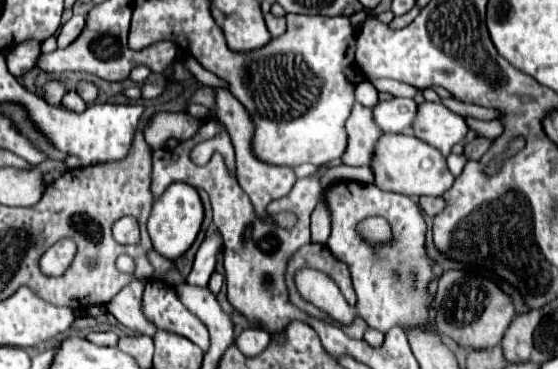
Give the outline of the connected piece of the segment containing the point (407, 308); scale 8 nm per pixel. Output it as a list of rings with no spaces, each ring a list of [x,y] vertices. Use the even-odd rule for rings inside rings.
[[[339,181],[335,185],[331,185],[325,193],[327,197],[327,205],[331,209],[331,235],[327,239],[327,247],[331,249],[331,253],[343,261],[349,271],[351,271],[351,279],[353,279],[353,287],[357,293],[357,305],[355,305],[355,313],[359,317],[363,317],[369,327],[387,333],[387,329],[399,325],[399,327],[413,327],[413,325],[433,325],[433,319],[429,315],[431,311],[431,297],[429,297],[429,281],[431,281],[431,265],[433,261],[427,257],[425,253],[425,233],[427,233],[427,225],[423,221],[421,209],[419,205],[407,197],[407,195],[399,195],[399,193],[391,193],[391,191],[381,191],[379,187],[375,187],[373,183],[355,183],[355,181]],[[371,215],[379,215],[385,217],[391,223],[393,229],[393,241],[391,245],[383,245],[383,247],[369,247],[367,243],[361,241],[359,233],[355,231],[355,225]]]

